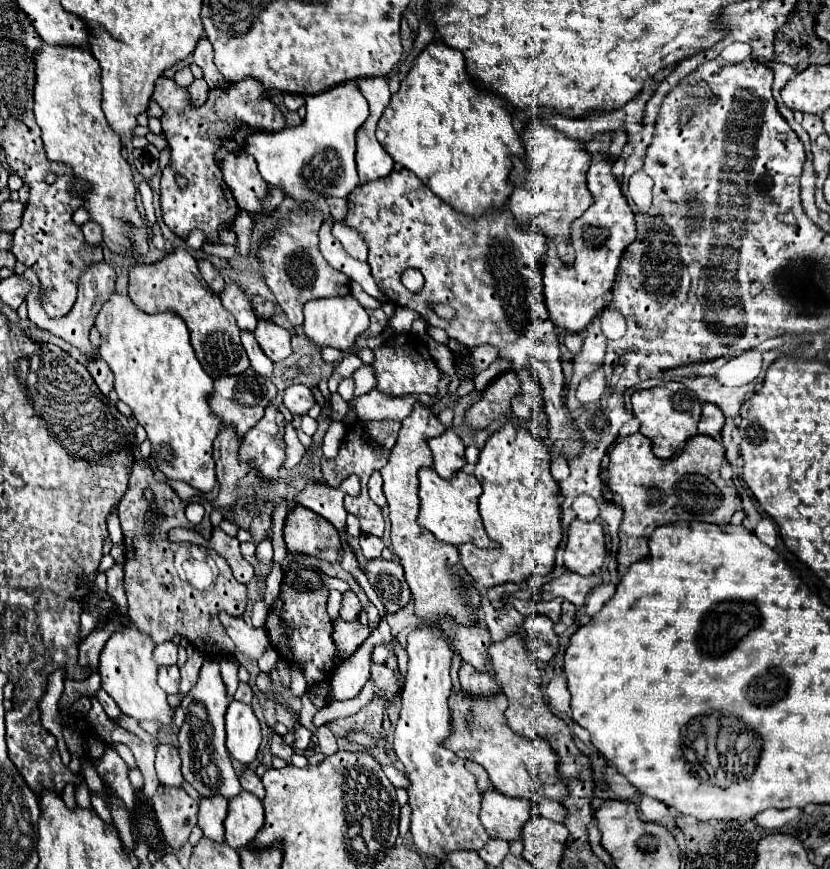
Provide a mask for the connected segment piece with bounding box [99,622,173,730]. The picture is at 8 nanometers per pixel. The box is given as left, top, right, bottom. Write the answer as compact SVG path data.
M131 622L125 630L115 632L111 640L105 642L99 660L99 674L101 674L101 688L117 702L123 714L135 720L151 720L159 722L159 728L169 730L173 720L173 708L167 702L167 694L157 684L157 664L153 662L153 648L155 642L141 634Z

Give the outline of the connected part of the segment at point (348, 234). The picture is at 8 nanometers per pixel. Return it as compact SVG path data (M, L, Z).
M335 222L333 236L343 244L343 248L349 256L353 256L355 260L367 262L367 246L363 244L363 238L357 230L353 230L353 228L349 230L347 226L343 226L343 222Z

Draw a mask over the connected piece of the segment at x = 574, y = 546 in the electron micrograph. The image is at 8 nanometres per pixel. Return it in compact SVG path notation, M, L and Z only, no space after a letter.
M573 520L567 530L567 546L563 554L567 570L581 576L593 576L601 570L605 558L607 548L603 526L599 522Z

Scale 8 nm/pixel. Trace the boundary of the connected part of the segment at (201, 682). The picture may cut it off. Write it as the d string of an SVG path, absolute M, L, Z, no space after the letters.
M207 658L197 684L185 694L181 708L185 712L185 722L179 730L179 754L183 760L183 778L189 782L203 798L205 796L223 796L231 800L243 788L237 772L233 770L229 750L225 746L225 710L229 706L229 696L225 684L219 676L219 662L215 658Z

